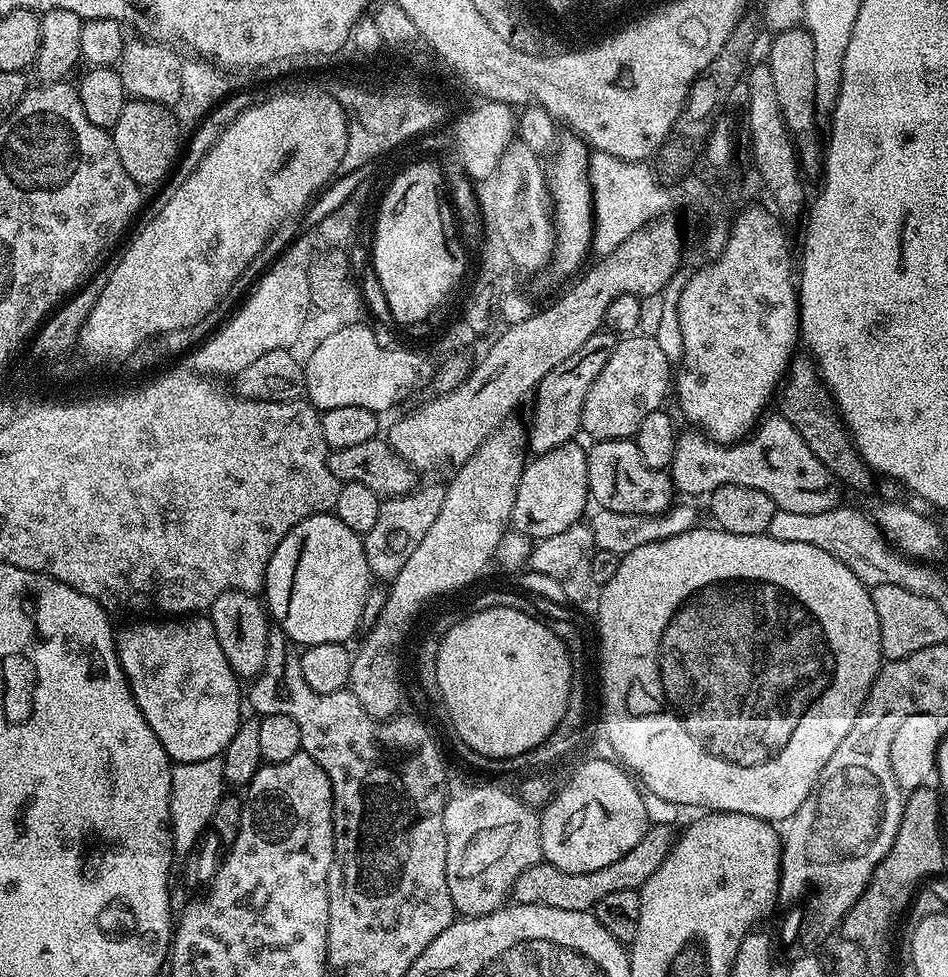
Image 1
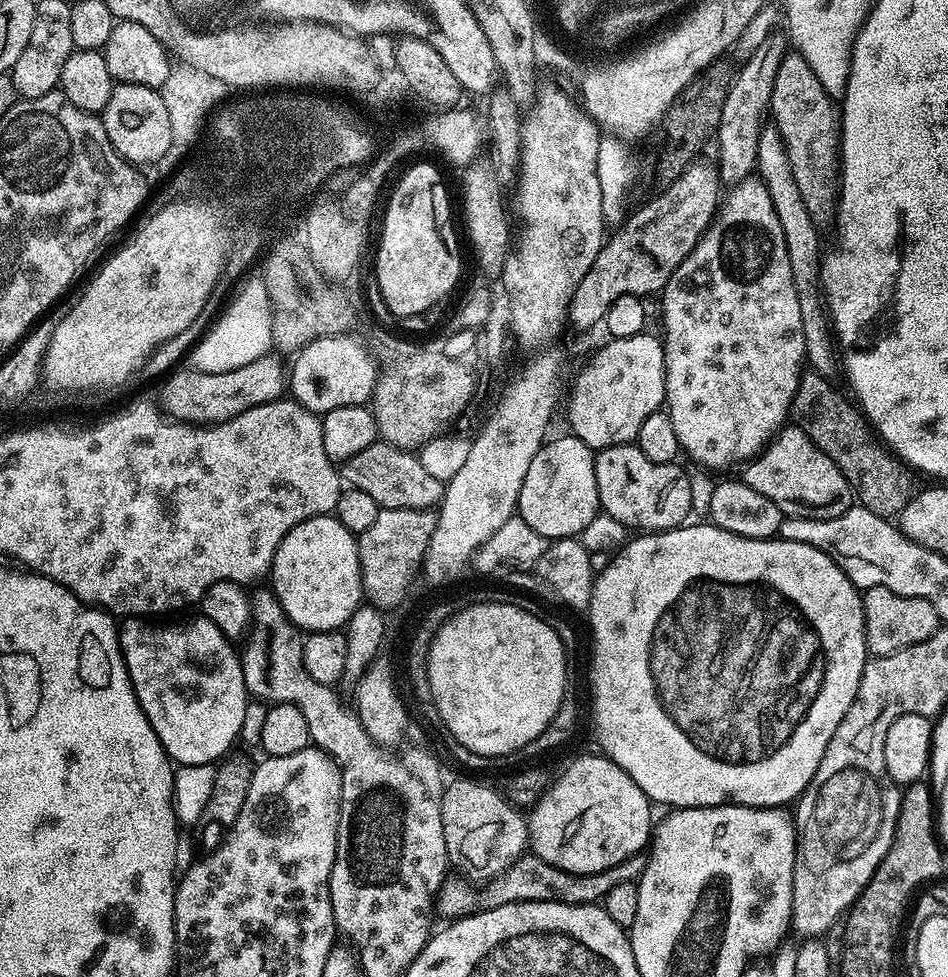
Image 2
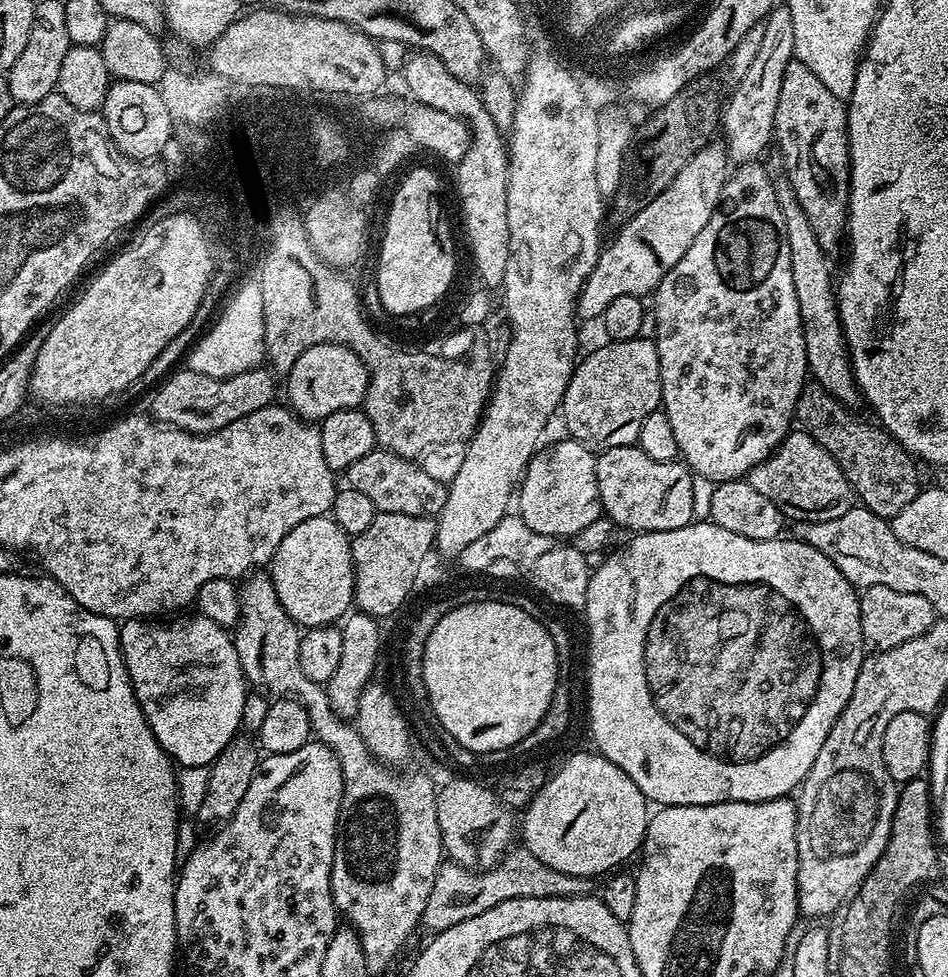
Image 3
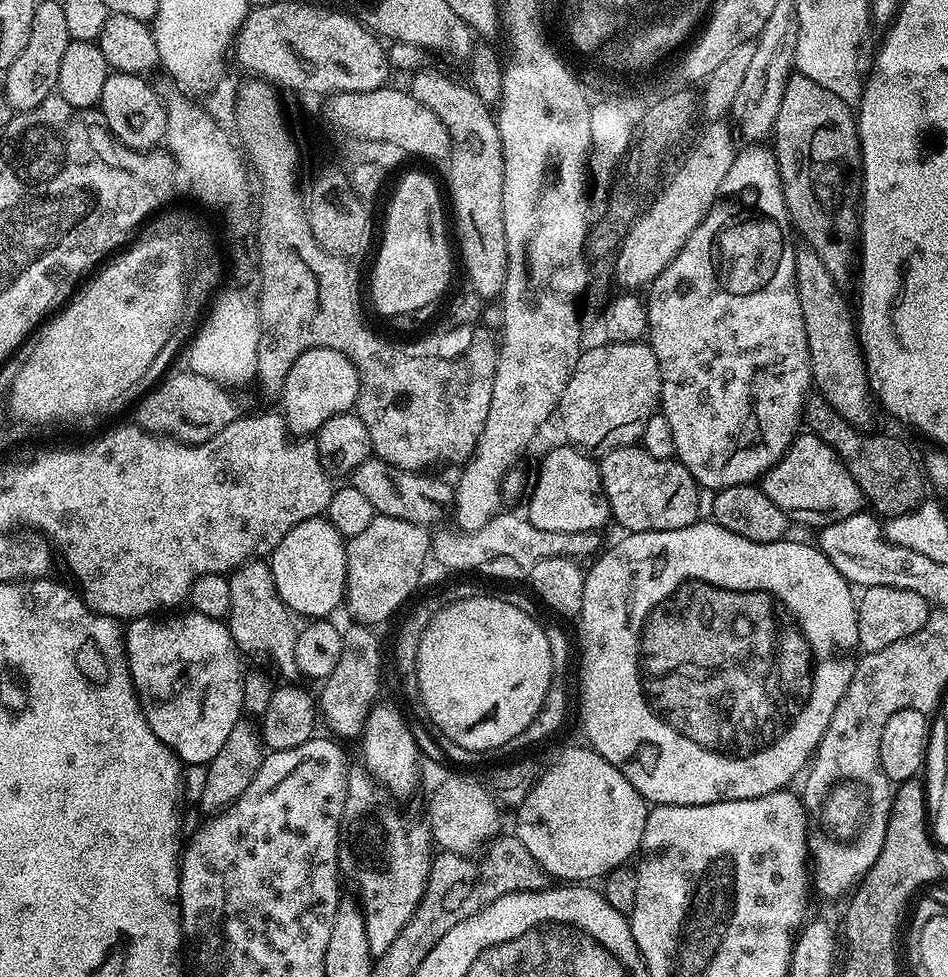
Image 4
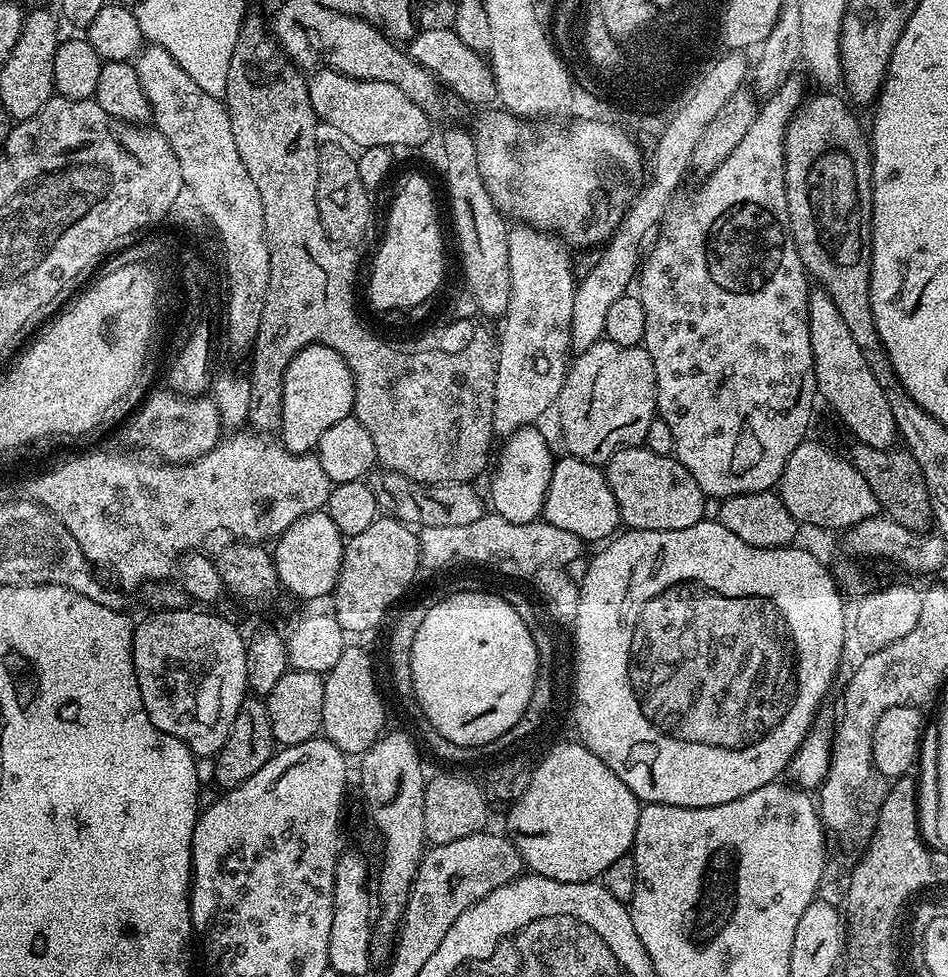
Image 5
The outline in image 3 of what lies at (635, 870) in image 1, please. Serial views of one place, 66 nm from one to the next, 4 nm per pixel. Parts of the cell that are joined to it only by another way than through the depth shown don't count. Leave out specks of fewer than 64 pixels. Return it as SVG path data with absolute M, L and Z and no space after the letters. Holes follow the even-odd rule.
M516 846L504 853L500 857L500 862L492 868L483 870L473 870L464 868L461 864L455 862L441 863L438 874L434 878L434 886L430 890L430 898L426 898L426 910L422 921L423 927L429 928L429 933L435 934L445 932L450 926L458 926L466 918L474 918L494 906L498 906L507 900L514 898L542 898L543 896L586 896L593 891L593 881L587 876L571 876L562 874L546 862L534 858L534 854L529 848Z

